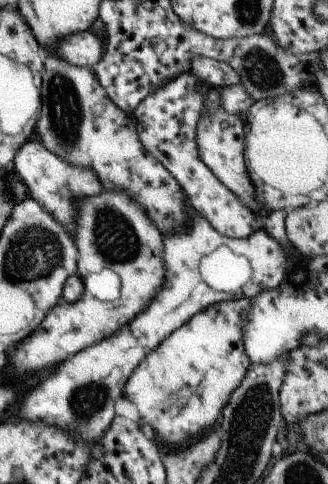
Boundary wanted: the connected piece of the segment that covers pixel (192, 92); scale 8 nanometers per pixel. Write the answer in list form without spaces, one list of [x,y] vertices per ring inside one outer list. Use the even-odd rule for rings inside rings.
[[[182,74],[150,93],[132,114],[135,130],[146,150],[164,165],[182,186],[189,204],[221,234],[246,238],[264,229],[264,223],[202,162],[196,127],[202,115],[207,85],[195,74]]]

